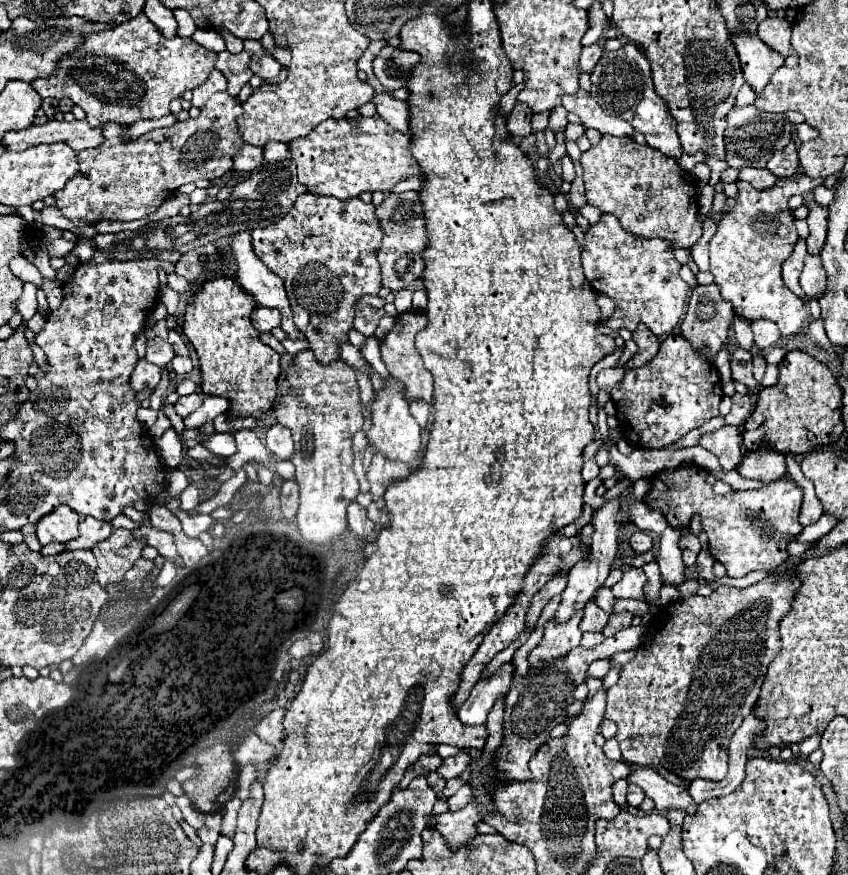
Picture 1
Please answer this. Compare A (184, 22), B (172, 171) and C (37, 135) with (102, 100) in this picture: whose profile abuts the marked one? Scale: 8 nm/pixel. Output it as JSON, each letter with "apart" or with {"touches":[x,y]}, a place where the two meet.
{"A":{"touches":[182,37]},"B":{"touches":[116,123]},"C":{"touches":[93,125]}}

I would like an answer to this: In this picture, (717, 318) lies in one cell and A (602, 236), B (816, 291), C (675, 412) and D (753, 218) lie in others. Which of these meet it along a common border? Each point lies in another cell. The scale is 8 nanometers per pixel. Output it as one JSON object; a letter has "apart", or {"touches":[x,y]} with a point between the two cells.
{"A":{"touches":[685,310]},"B":"apart","C":{"touches":[694,347]},"D":{"touches":[724,298]}}

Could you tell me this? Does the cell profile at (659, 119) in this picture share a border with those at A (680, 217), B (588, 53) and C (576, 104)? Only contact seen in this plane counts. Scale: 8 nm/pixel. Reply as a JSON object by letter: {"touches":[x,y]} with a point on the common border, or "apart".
{"A":{"touches":[661,151]},"B":{"touches":[597,61]},"C":{"touches":[608,114]}}

